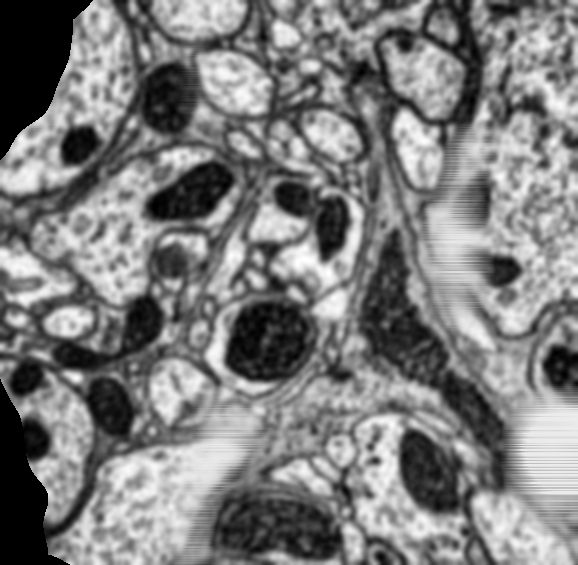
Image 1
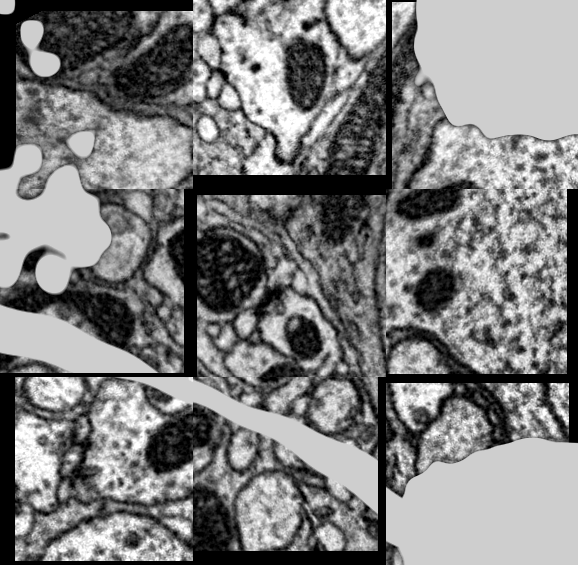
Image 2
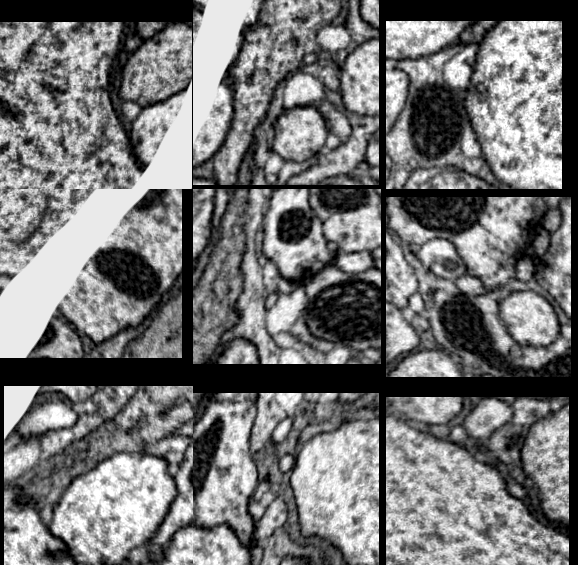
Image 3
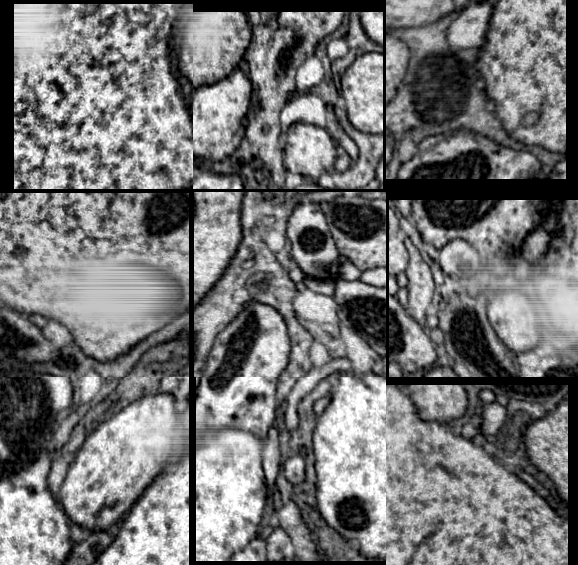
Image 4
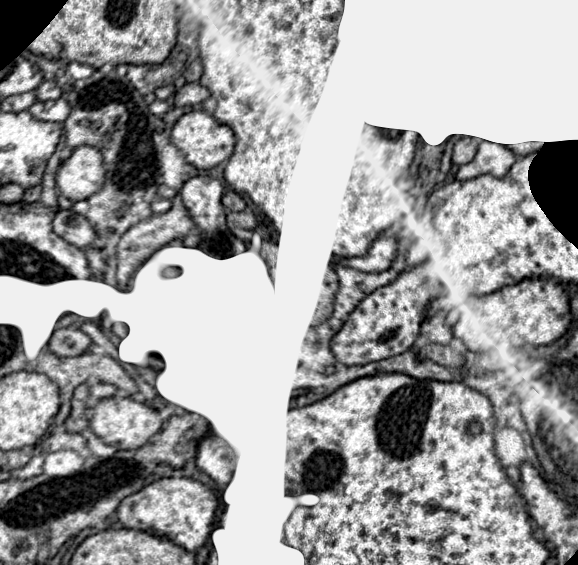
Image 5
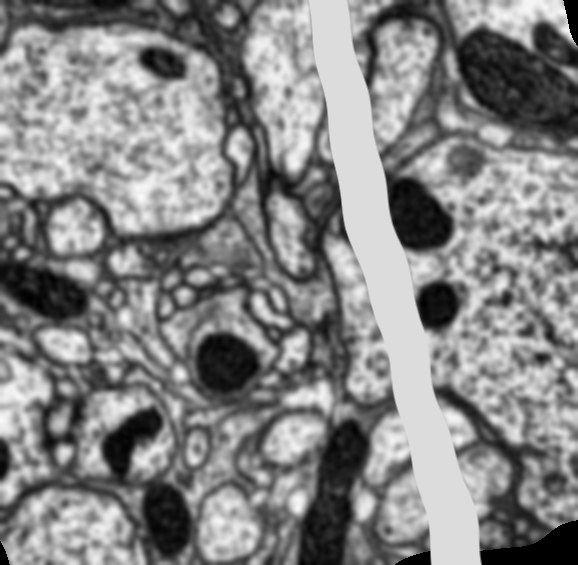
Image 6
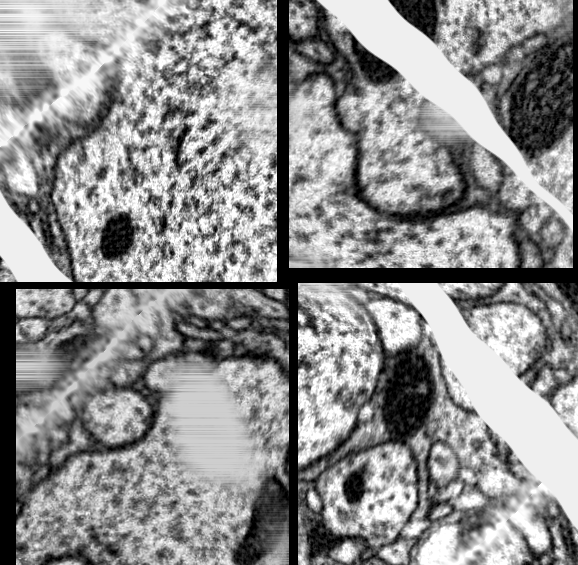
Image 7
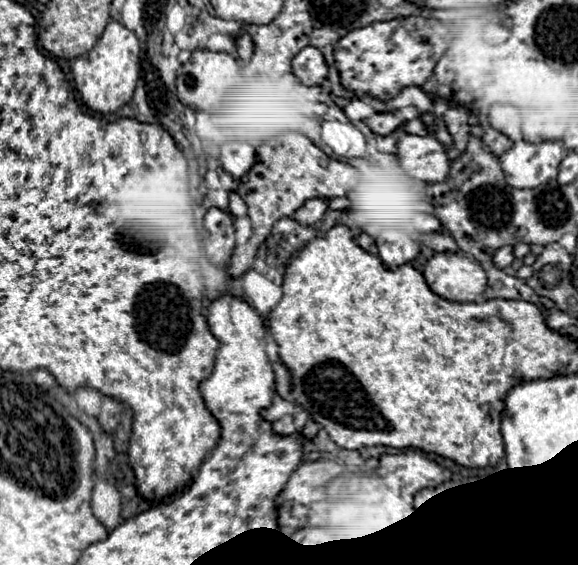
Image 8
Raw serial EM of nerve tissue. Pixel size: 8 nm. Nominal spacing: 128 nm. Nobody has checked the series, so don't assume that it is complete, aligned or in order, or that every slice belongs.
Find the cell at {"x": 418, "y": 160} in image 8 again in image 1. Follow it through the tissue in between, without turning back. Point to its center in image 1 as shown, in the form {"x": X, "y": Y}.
{"x": 72, "y": 321}

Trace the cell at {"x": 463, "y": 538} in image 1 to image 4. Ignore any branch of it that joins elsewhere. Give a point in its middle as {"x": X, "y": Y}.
{"x": 237, "y": 388}

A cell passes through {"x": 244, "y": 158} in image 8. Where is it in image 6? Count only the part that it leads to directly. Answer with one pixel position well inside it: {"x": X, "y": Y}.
{"x": 295, "y": 343}

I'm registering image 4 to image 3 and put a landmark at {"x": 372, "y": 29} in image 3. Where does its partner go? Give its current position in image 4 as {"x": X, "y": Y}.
{"x": 370, "y": 44}

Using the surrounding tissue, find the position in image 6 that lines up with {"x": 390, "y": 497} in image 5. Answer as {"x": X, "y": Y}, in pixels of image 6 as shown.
{"x": 499, "y": 256}

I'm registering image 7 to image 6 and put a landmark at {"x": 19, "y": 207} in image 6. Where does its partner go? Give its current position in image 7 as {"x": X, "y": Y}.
{"x": 68, "y": 446}

